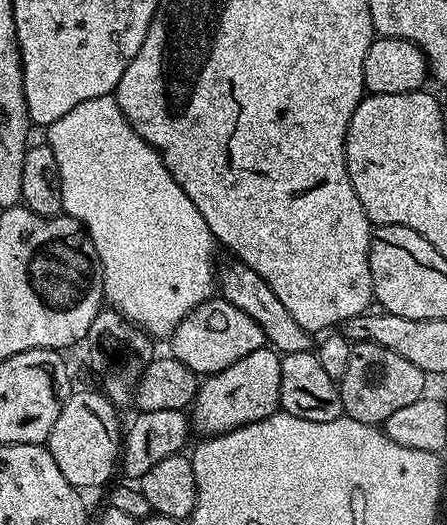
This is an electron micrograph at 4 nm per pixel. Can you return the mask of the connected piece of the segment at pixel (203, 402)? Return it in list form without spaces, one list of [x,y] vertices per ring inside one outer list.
[[[263,348],[248,352],[244,360],[236,360],[236,364],[224,368],[219,374],[203,377],[192,407],[193,429],[203,430],[206,436],[227,434],[229,430],[259,422],[275,414],[279,409],[281,367],[278,350]]]

